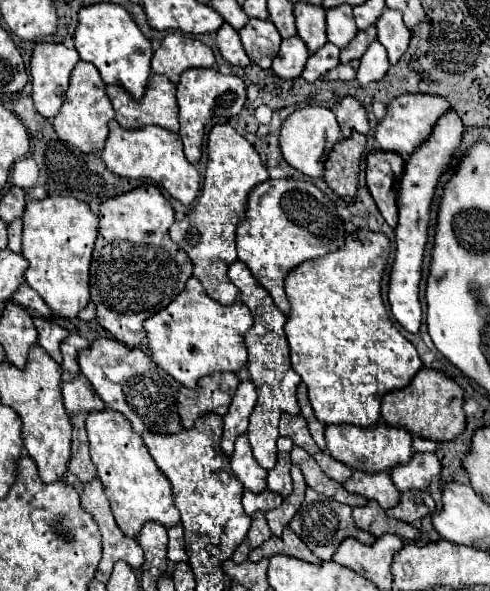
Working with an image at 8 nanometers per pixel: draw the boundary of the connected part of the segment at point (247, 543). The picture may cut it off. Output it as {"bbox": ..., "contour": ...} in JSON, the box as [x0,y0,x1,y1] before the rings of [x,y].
{"bbox":[232,511,272,563],"contour":[[[262,511],[254,513],[254,515],[252,515],[250,531],[248,531],[248,535],[246,535],[244,543],[242,543],[242,545],[238,545],[238,549],[234,551],[232,559],[234,559],[236,563],[242,563],[242,559],[246,559],[246,557],[248,557],[248,553],[250,553],[254,547],[258,547],[260,543],[264,543],[264,541],[266,541],[266,539],[270,539],[270,537],[272,537],[272,533],[270,533],[270,529],[268,529],[268,523],[266,523],[264,513],[262,513]]]}

